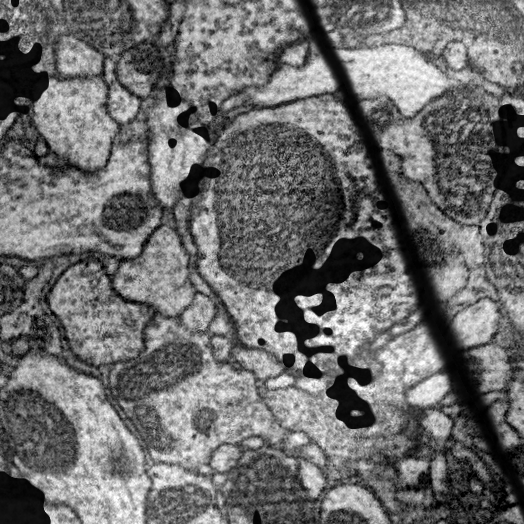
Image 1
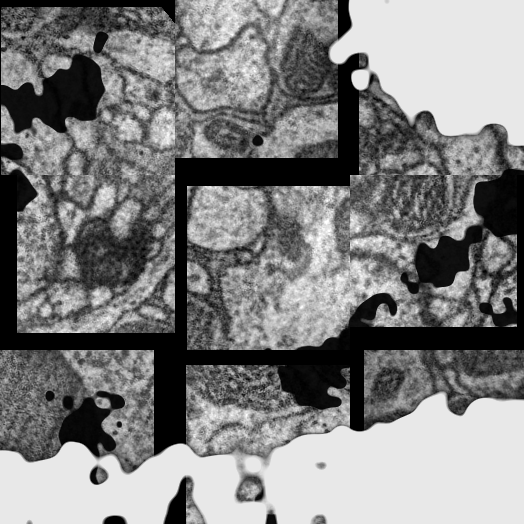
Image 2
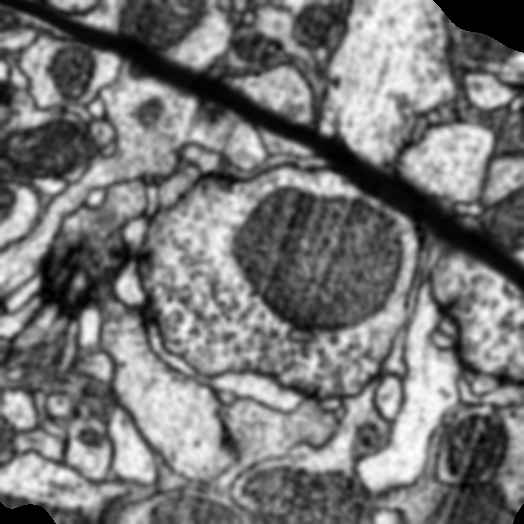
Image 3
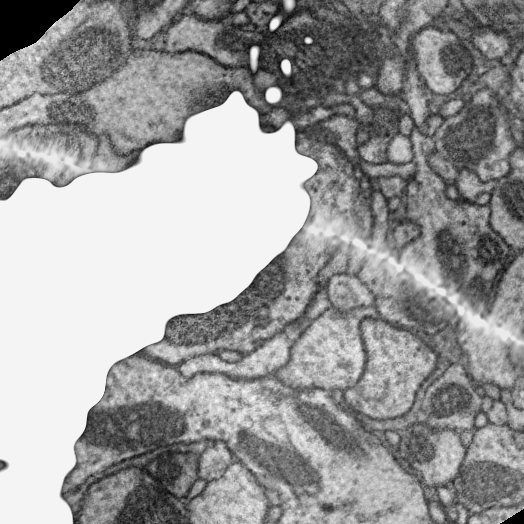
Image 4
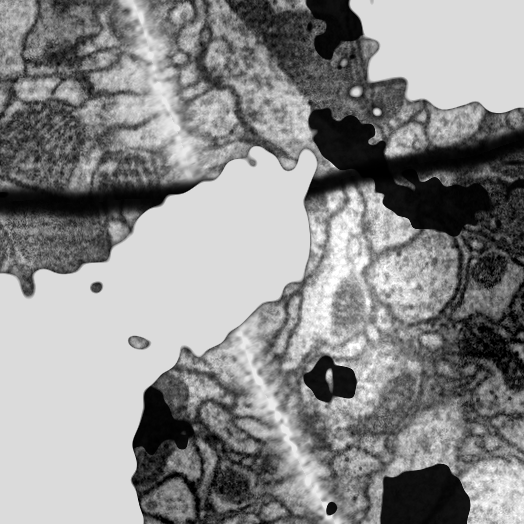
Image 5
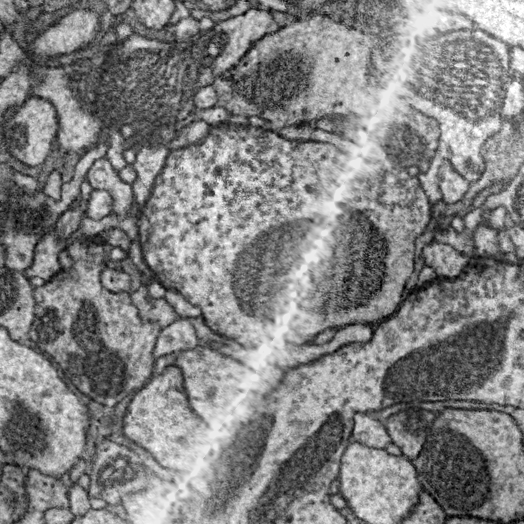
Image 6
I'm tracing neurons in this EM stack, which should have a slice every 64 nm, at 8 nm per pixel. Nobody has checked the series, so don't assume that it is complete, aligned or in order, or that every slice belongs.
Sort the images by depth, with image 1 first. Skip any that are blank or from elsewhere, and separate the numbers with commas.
1, 3, 2, 4, 6, 5

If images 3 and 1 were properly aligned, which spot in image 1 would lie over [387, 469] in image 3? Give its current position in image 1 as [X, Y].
[407, 79]

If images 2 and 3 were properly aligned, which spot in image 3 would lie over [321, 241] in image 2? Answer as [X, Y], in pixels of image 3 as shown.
[362, 139]

